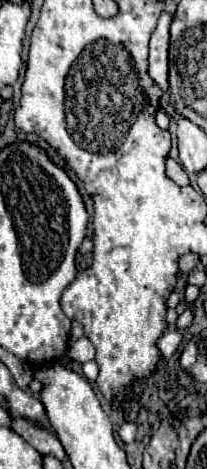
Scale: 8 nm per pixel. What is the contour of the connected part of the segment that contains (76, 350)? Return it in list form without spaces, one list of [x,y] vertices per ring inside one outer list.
[[[81,336],[79,340],[75,340],[75,342],[69,344],[65,356],[71,358],[71,360],[75,360],[75,362],[81,362],[83,364],[83,362],[89,362],[89,360],[95,358],[95,348],[93,348],[93,344],[91,344],[89,338]]]

